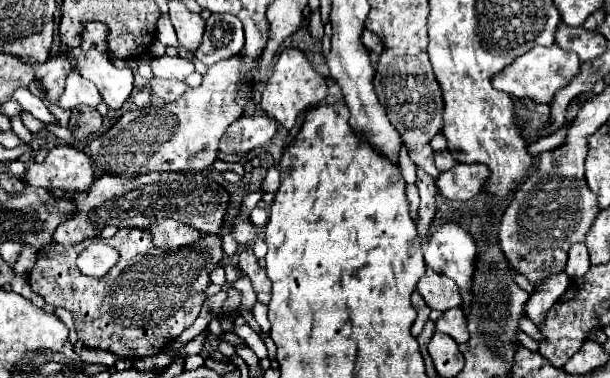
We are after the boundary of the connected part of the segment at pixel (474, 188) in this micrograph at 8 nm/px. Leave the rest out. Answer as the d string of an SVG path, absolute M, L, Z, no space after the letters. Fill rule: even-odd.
M455 164L437 178L437 190L449 200L469 200L481 192L487 174L483 164Z

